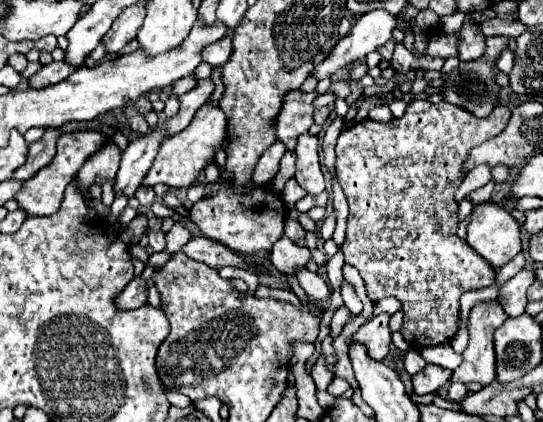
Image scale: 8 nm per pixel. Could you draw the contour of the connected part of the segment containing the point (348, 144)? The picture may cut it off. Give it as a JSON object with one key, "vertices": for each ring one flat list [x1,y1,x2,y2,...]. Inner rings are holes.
{"vertices":[[412,100,402,118,394,118,386,124,366,118,338,136,336,176,350,206,346,240,342,244,346,264,352,264,360,272,370,300,392,294,402,302,404,322,400,332,408,342,422,340,426,346,438,346,454,338,458,330,460,296,468,290,490,286,496,276,492,274,492,266,456,236,458,204,452,184,460,180,460,164,464,164,468,152,476,144,498,136,504,124,508,124,508,116,510,110,502,104,496,106,488,118,480,120,444,100,438,104]]}

